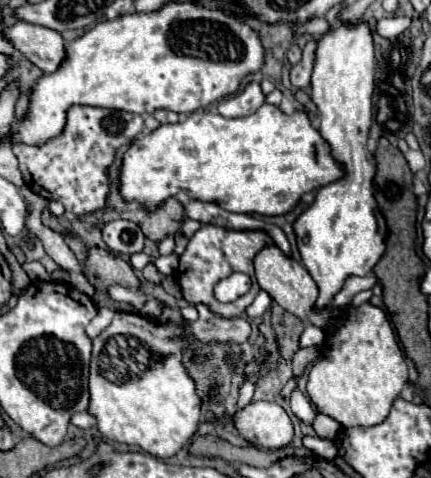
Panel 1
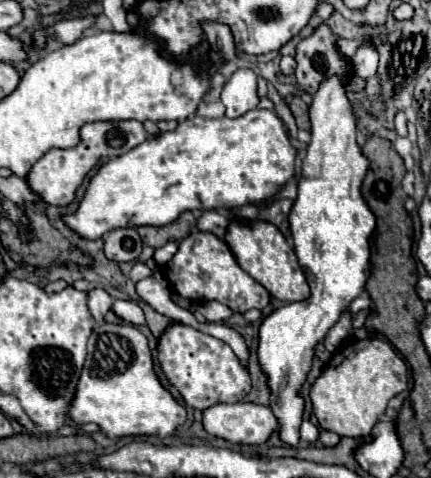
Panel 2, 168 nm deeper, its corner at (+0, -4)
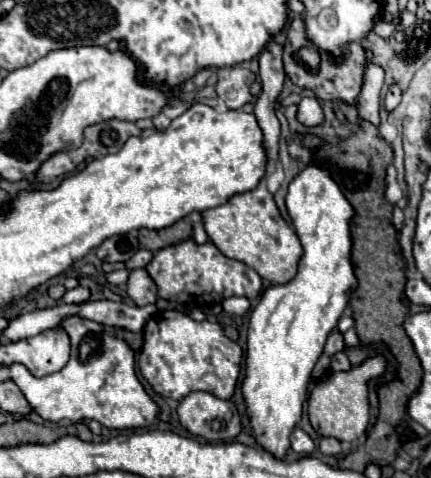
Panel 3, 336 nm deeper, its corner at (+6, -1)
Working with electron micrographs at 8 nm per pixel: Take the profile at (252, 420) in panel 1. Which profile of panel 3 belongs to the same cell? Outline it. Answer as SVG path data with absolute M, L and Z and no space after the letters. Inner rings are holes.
M208 392L188 394L178 406L178 416L188 432L202 436L208 442L234 440L244 428L234 402L216 398Z

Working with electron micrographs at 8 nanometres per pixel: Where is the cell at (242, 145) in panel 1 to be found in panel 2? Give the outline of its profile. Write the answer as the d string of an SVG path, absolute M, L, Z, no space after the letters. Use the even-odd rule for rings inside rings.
M252 109L236 119L206 119L192 115L174 131L160 133L152 139L148 137L128 153L106 161L90 179L80 207L70 215L62 215L60 221L80 237L94 241L118 227L164 227L176 221L184 211L208 211L216 207L238 209L242 205L276 195L278 189L294 177L294 157L296 151L290 143L290 137L282 129L282 121L272 111Z

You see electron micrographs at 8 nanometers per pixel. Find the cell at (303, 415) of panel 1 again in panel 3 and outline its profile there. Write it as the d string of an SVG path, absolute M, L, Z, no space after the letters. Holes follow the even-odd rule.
M294 428L292 436L290 436L290 444L292 444L292 450L298 452L298 454L308 454L316 448L312 438L302 428Z

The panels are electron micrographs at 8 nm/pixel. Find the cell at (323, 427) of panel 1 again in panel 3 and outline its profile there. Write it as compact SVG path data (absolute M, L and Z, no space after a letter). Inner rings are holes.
M322 438L318 448L320 448L320 452L326 454L326 456L336 456L336 454L342 452L342 446L340 446L340 442L338 442L336 438Z

